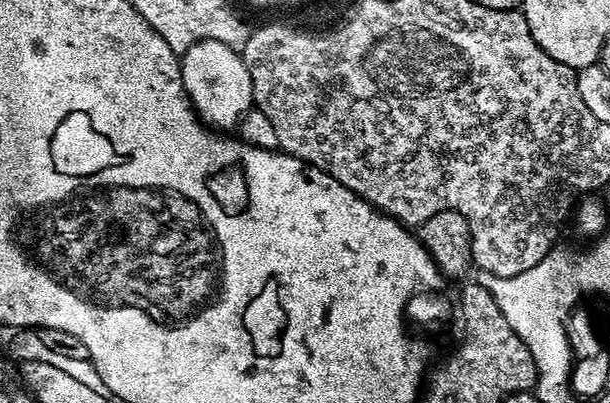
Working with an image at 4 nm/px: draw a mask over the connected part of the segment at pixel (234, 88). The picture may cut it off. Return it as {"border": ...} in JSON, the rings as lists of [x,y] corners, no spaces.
{"border":[[[199,41],[185,50],[181,56],[181,75],[197,117],[218,131],[232,131],[229,129],[253,106],[251,72],[247,72],[244,57],[221,41]]]}

